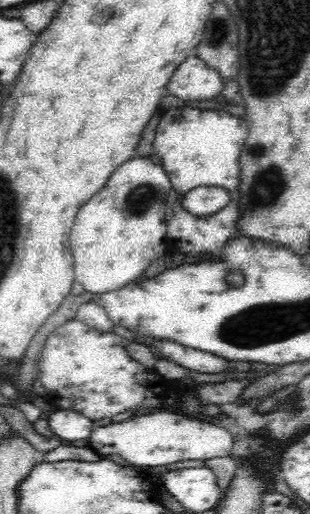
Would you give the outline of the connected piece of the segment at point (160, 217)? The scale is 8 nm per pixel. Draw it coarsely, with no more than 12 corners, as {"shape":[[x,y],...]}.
{"shape":[[121,163],[77,214],[74,279],[125,288],[168,252],[161,165]]}

